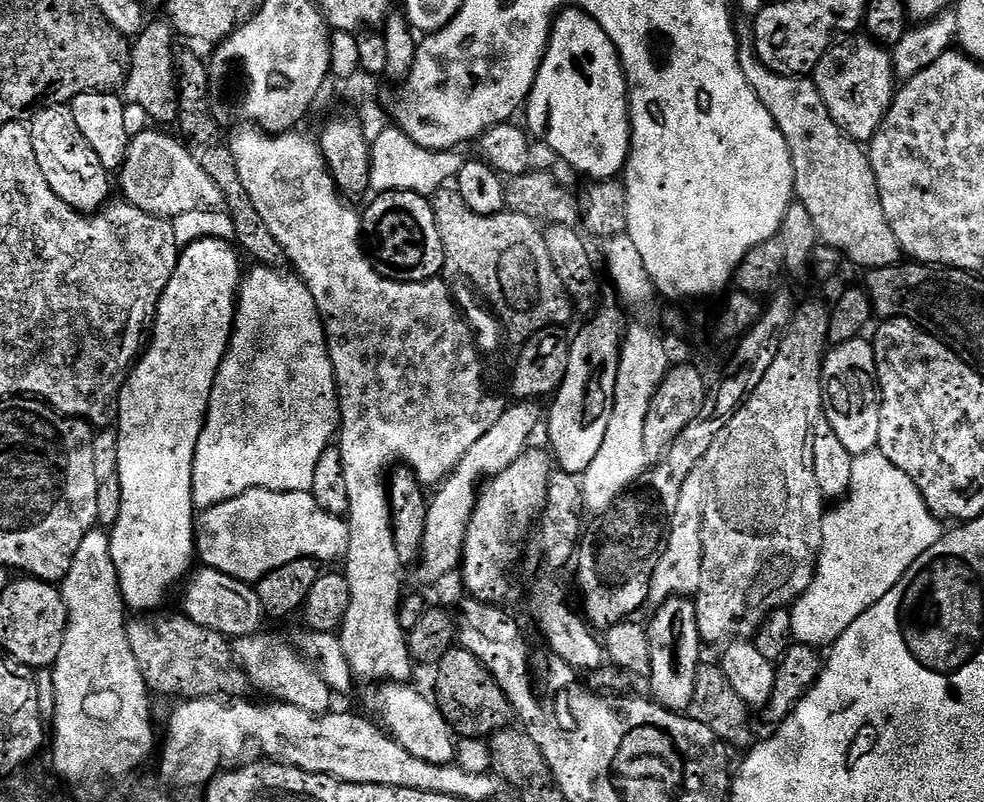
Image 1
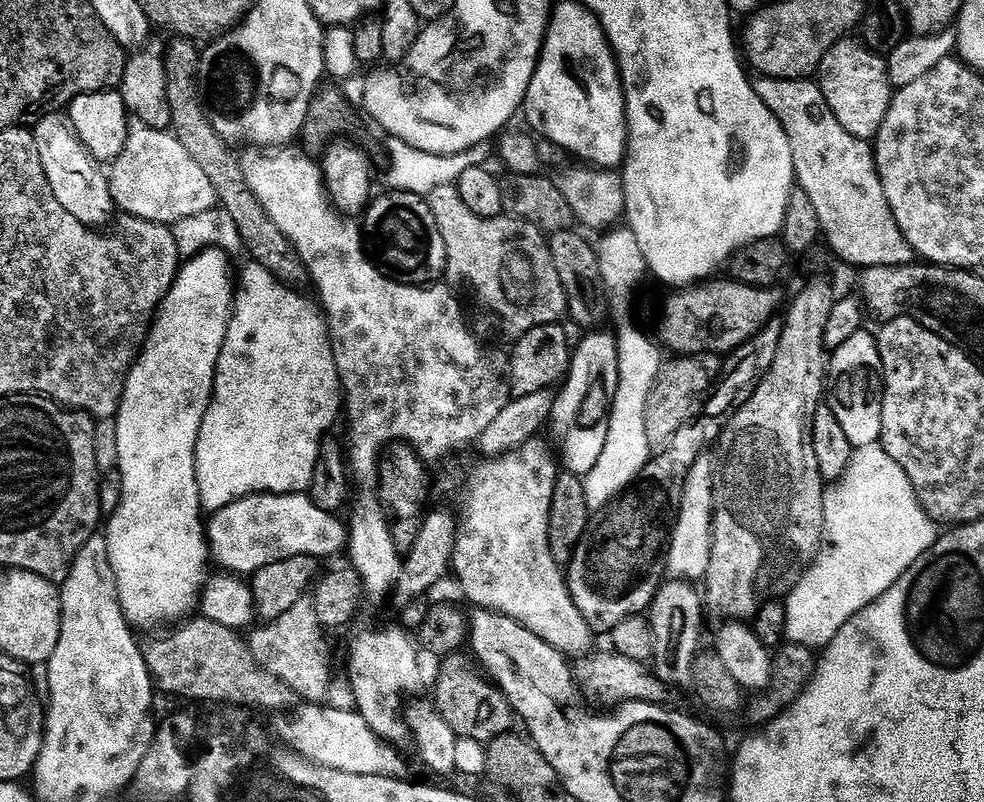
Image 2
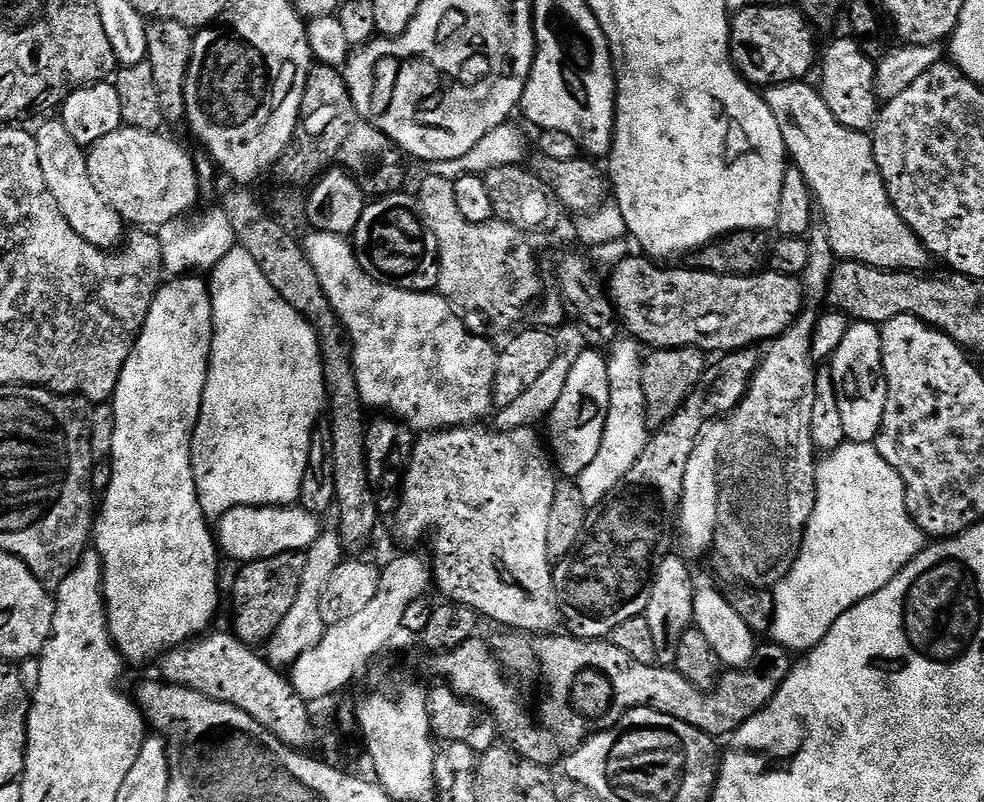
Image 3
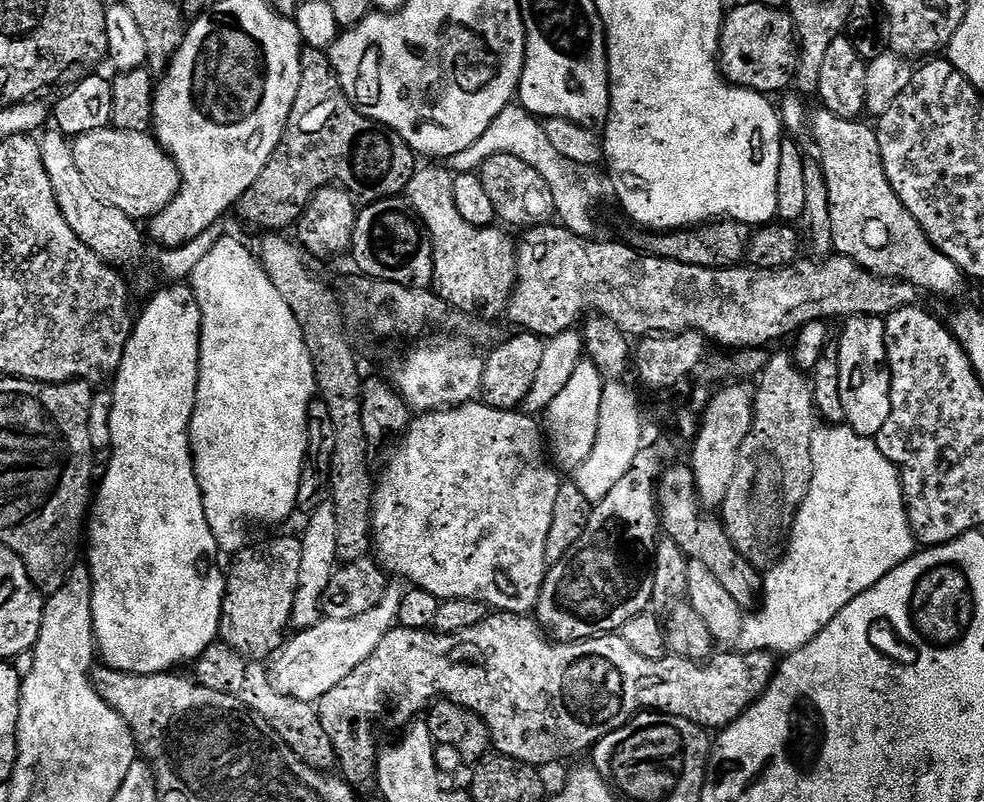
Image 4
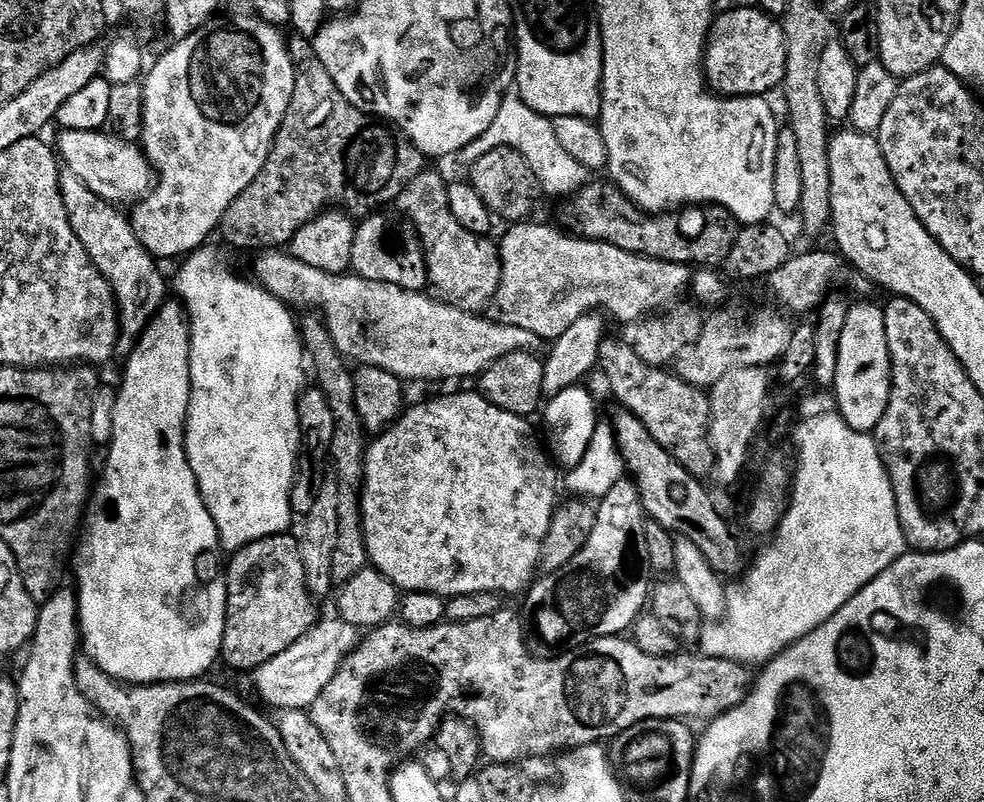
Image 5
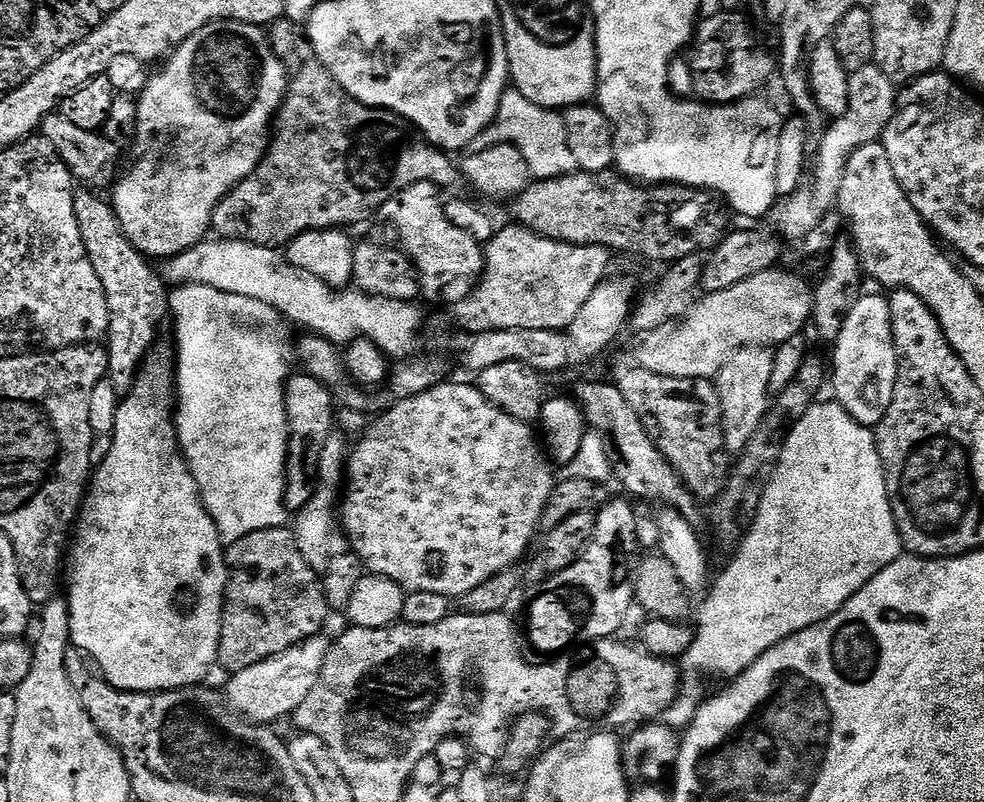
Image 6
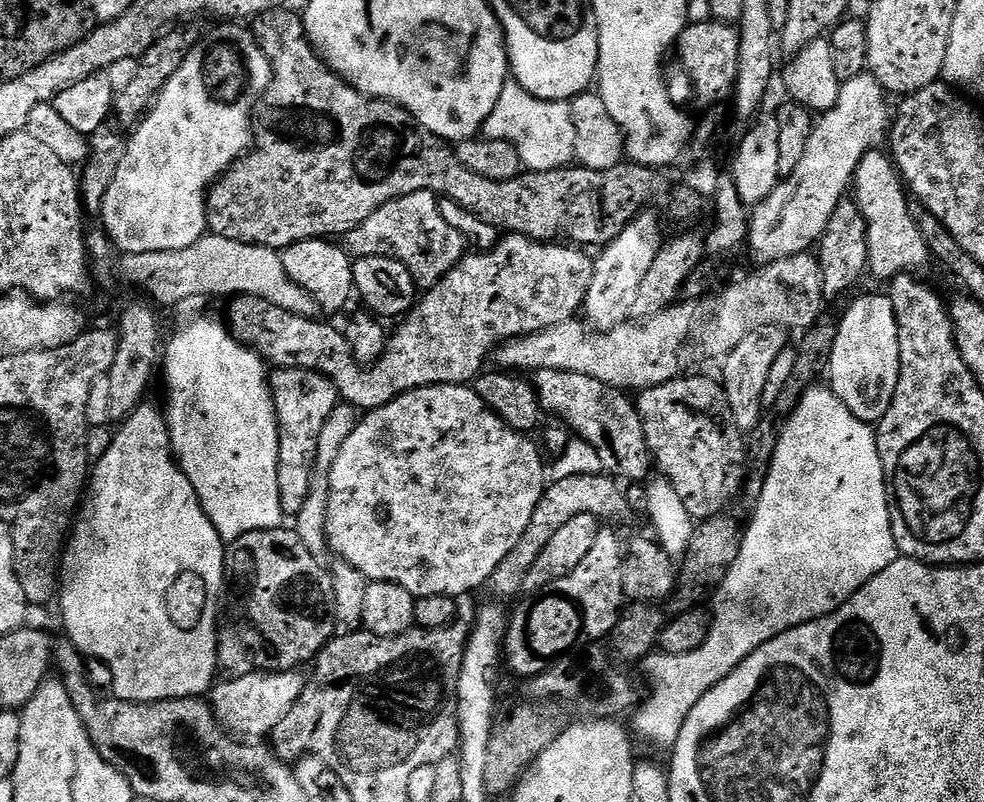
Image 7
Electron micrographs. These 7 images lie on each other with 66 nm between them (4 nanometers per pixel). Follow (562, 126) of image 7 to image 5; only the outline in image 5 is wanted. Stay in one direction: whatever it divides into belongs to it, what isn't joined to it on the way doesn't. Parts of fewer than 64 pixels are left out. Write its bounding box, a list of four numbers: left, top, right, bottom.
[462,94,589,197]

